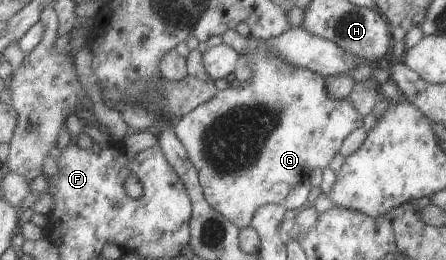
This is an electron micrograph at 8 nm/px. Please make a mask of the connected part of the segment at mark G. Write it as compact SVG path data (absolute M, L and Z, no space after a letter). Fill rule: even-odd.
M248 35L247 40L245 40L245 48L243 48L240 57L244 63L251 68L251 78L241 82L237 88L227 88L226 90L217 91L210 100L193 108L193 110L187 112L187 114L173 123L173 134L175 134L175 138L181 142L181 146L185 148L186 158L189 158L189 163L197 172L204 199L214 211L217 211L222 217L225 217L225 220L228 220L239 230L249 227L252 214L258 206L267 203L282 204L289 190L291 190L297 182L303 182L304 179L307 179L310 171L316 168L322 170L328 167L333 156L337 154L342 141L353 130L360 128L363 122L363 118L359 115L359 112L357 112L346 99L330 98L327 95L324 77L321 76L321 74L307 70L307 68L291 66L291 64L287 64L287 60L283 62L281 58L277 58L277 56L273 56L271 52L265 50L263 40L257 40L257 38Z

